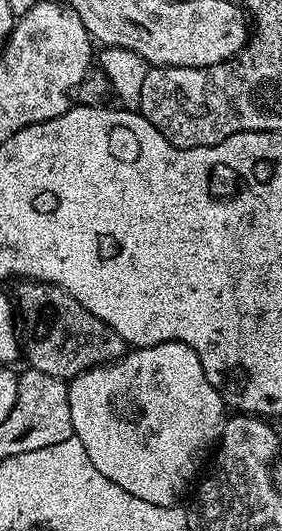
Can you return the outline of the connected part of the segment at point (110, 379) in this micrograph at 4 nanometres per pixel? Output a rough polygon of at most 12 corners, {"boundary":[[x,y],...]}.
{"boundary":[[182,342],[75,376],[111,484],[180,503],[227,417]]}

